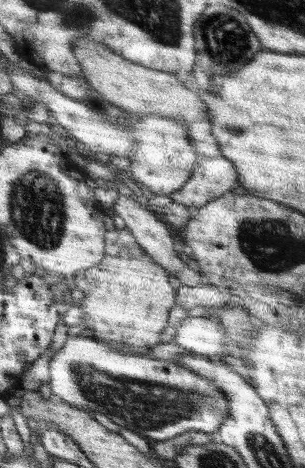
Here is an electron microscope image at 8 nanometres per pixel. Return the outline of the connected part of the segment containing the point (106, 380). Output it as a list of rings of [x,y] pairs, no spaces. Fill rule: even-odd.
[[[83,335],[69,337],[52,355],[48,383],[53,397],[90,413],[99,412],[151,443],[191,430],[216,437],[218,425],[228,416],[224,393],[206,377],[178,365],[177,360],[120,352]]]

